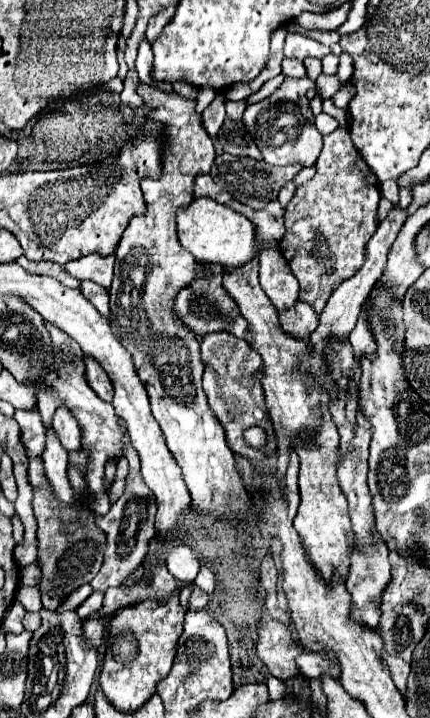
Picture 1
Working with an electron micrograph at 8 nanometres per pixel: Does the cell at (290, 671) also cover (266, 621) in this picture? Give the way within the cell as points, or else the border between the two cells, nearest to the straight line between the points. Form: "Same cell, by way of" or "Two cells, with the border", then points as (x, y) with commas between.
Same cell, by way of (281, 632)

